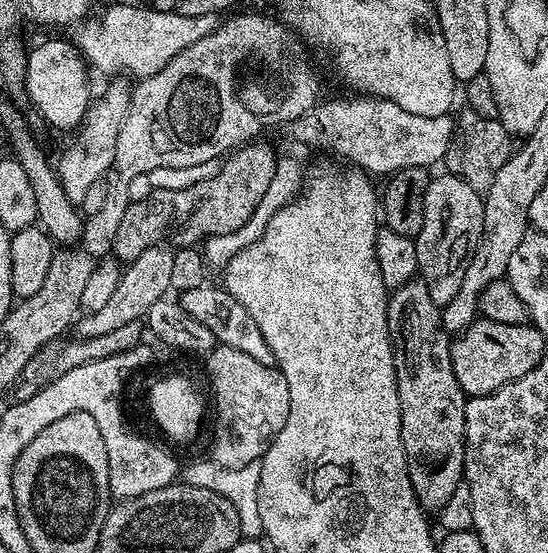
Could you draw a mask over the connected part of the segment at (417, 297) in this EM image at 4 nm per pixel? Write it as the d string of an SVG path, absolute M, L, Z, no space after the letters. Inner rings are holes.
M415 279L404 283L389 294L388 331L394 348L394 370L398 380L398 398L400 399L400 419L402 420L402 442L406 452L406 466L414 493L423 509L440 511L457 485L464 481L466 468L466 403L468 395L460 387L452 371L450 358L451 338L442 327L440 307L428 295L425 281Z

